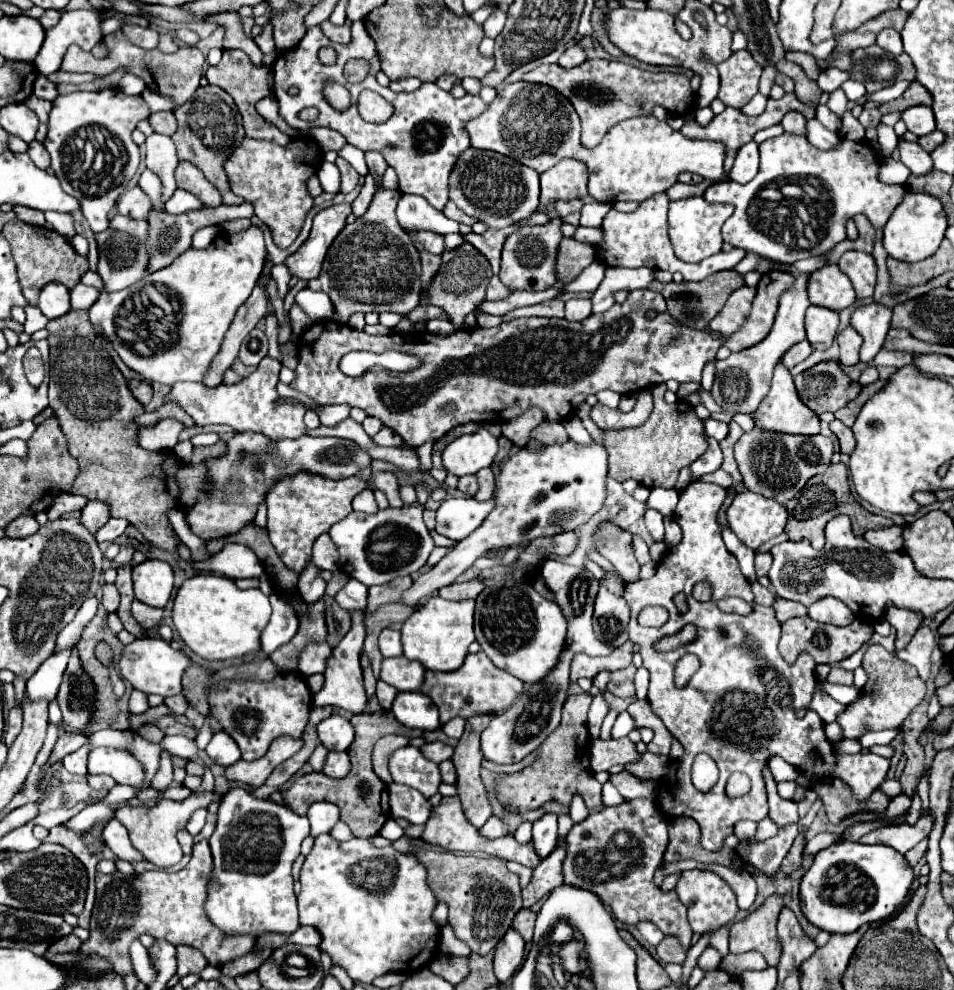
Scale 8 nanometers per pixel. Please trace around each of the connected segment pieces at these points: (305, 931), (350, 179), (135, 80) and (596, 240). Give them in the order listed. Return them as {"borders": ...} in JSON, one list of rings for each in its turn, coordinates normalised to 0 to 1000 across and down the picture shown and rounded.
{"borders":[[[[313,936],[303,946],[303,953],[311,953],[311,955],[334,955],[334,942],[328,936]]],[[[353,159],[351,167],[355,169],[357,173],[357,195],[366,195],[370,193],[374,187],[376,187],[376,175],[357,159]]],[[[133,74],[133,76],[129,76],[129,80],[125,82],[125,90],[127,90],[131,96],[148,96],[150,90],[152,90],[152,84],[150,84],[150,80]]],[[[605,229],[601,241],[609,243],[609,245],[628,247],[628,245],[632,245],[632,229]]]]}

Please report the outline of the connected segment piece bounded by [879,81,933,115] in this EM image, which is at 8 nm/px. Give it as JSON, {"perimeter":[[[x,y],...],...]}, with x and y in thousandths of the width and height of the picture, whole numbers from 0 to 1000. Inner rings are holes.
{"perimeter":[[[957,82],[955,86],[953,86],[953,90],[942,98],[942,100],[938,100],[938,102],[934,102],[934,104],[926,104],[923,108],[921,108],[921,112],[928,116],[928,114],[934,114],[934,112],[949,112],[949,110],[953,110],[953,108],[959,108],[959,106],[976,106],[976,96],[972,94],[972,90],[965,86],[965,84],[961,84],[961,82]]]}

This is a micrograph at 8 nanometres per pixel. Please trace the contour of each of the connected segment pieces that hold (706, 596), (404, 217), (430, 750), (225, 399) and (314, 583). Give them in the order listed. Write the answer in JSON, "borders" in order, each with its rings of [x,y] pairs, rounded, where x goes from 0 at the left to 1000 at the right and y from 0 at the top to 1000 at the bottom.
{"borders":[[[[731,589],[731,591],[726,593],[726,603],[729,603],[731,607],[735,607],[735,609],[743,607],[743,605],[745,605],[745,591],[743,591],[743,589]]],[[[420,197],[416,207],[416,221],[425,233],[456,233],[462,237],[481,235],[481,225],[469,221],[462,213],[456,213],[443,199],[439,197]]],[[[462,748],[445,751],[445,753],[441,755],[441,759],[443,759],[443,763],[445,763],[448,767],[452,767],[454,771],[462,771],[462,769],[466,769],[466,767],[473,767],[473,763],[475,763],[475,755],[469,753],[469,751],[462,751]]],[[[276,361],[271,371],[257,383],[246,389],[230,389],[230,391],[213,391],[213,387],[183,387],[173,405],[186,405],[206,429],[242,429],[246,435],[267,435],[284,445],[292,443],[309,443],[322,437],[318,427],[320,413],[299,409],[290,399],[295,367],[284,361]]],[[[324,567],[322,573],[313,579],[313,601],[320,609],[328,609],[341,601],[341,587],[336,583],[336,577],[330,575],[330,571]]]]}

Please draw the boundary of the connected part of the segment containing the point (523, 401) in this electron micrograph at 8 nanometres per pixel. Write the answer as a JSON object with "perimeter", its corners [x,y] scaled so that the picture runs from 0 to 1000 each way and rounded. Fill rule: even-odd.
{"perimeter":[[[777,290],[768,294],[768,298],[762,302],[760,310],[745,322],[741,332],[724,332],[716,330],[710,322],[703,322],[699,318],[699,308],[695,298],[684,296],[680,292],[661,294],[655,306],[645,306],[638,314],[617,318],[611,324],[594,324],[584,320],[550,320],[550,322],[538,322],[529,324],[523,330],[517,332],[504,332],[498,334],[479,334],[471,340],[460,340],[445,334],[433,334],[433,336],[410,336],[410,338],[385,338],[383,334],[368,332],[366,328],[343,324],[343,326],[330,326],[326,328],[311,344],[313,351],[313,367],[309,371],[309,383],[305,387],[305,393],[326,401],[334,409],[355,409],[362,407],[366,411],[383,413],[385,419],[399,423],[404,429],[412,431],[425,445],[425,449],[437,454],[448,443],[458,445],[464,441],[471,433],[477,429],[485,429],[492,425],[498,427],[527,427],[534,423],[540,423],[548,419],[555,411],[565,411],[569,415],[571,425],[590,425],[596,419],[605,417],[605,411],[617,401],[632,393],[640,393],[647,397],[666,397],[680,389],[697,387],[701,383],[710,383],[712,387],[729,385],[735,387],[735,375],[737,369],[745,363],[749,363],[749,357],[754,351],[760,348],[760,342],[764,342],[766,336],[770,336],[787,316],[787,308],[791,302],[789,290]],[[680,312],[687,312],[689,318],[684,322],[678,322],[676,316]],[[747,334],[756,334],[760,340],[756,344],[749,344],[745,340]],[[406,353],[439,353],[439,371],[433,375],[416,377],[401,371],[393,371],[378,381],[362,381],[355,375],[355,363],[366,355],[391,355],[391,357],[404,357]],[[475,405],[479,413],[475,417],[464,417],[464,409]]]}

